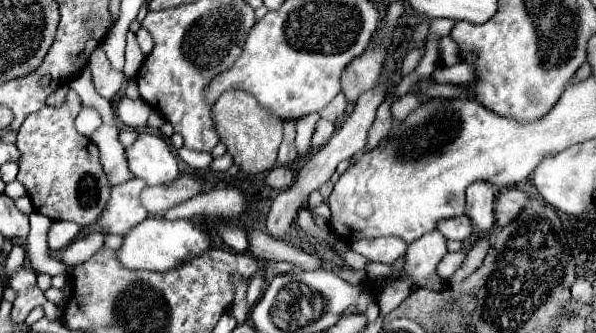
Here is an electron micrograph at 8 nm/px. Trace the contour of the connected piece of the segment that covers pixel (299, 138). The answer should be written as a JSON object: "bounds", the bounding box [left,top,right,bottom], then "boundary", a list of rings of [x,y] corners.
{"bounds":[296,113,320,155],"boundary":[[[312,113],[312,115],[306,115],[302,119],[296,121],[296,149],[300,155],[306,155],[310,153],[310,137],[314,133],[314,125],[318,123],[320,115],[318,113]]]}

